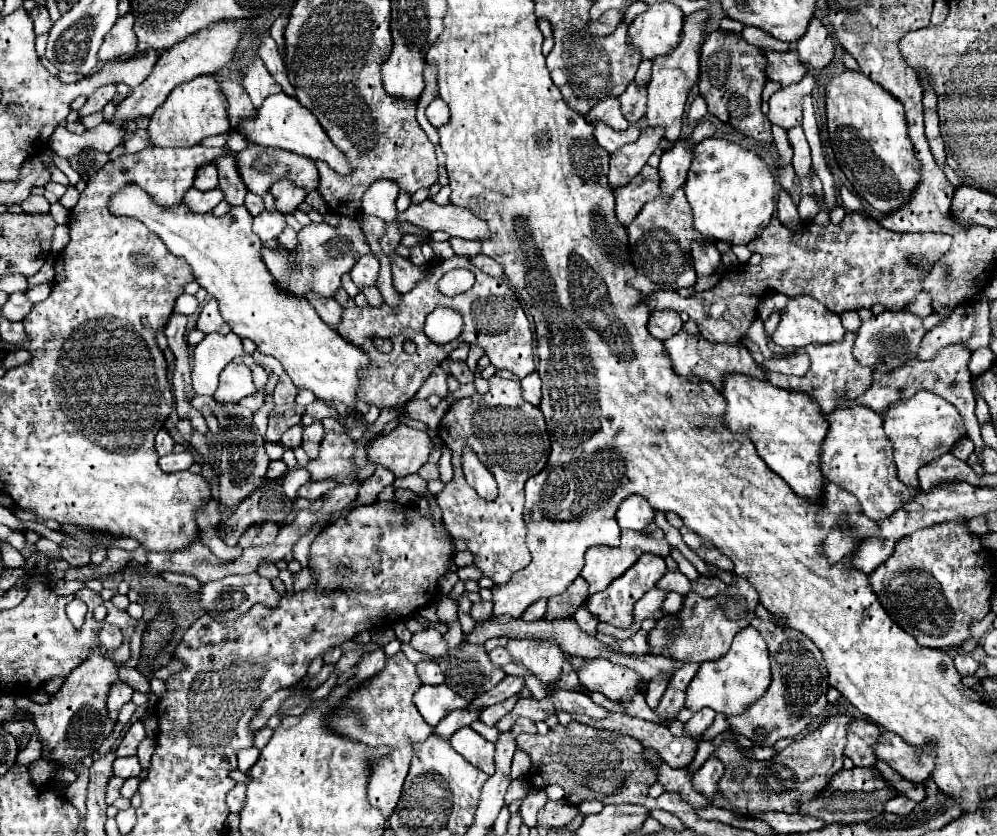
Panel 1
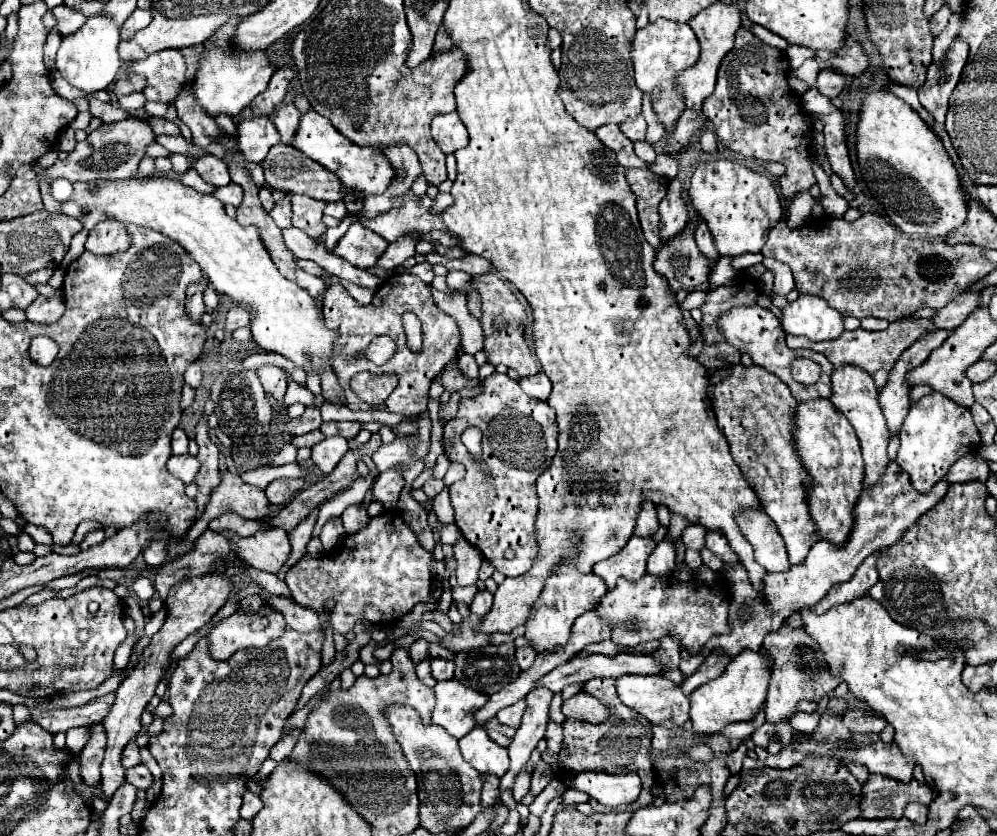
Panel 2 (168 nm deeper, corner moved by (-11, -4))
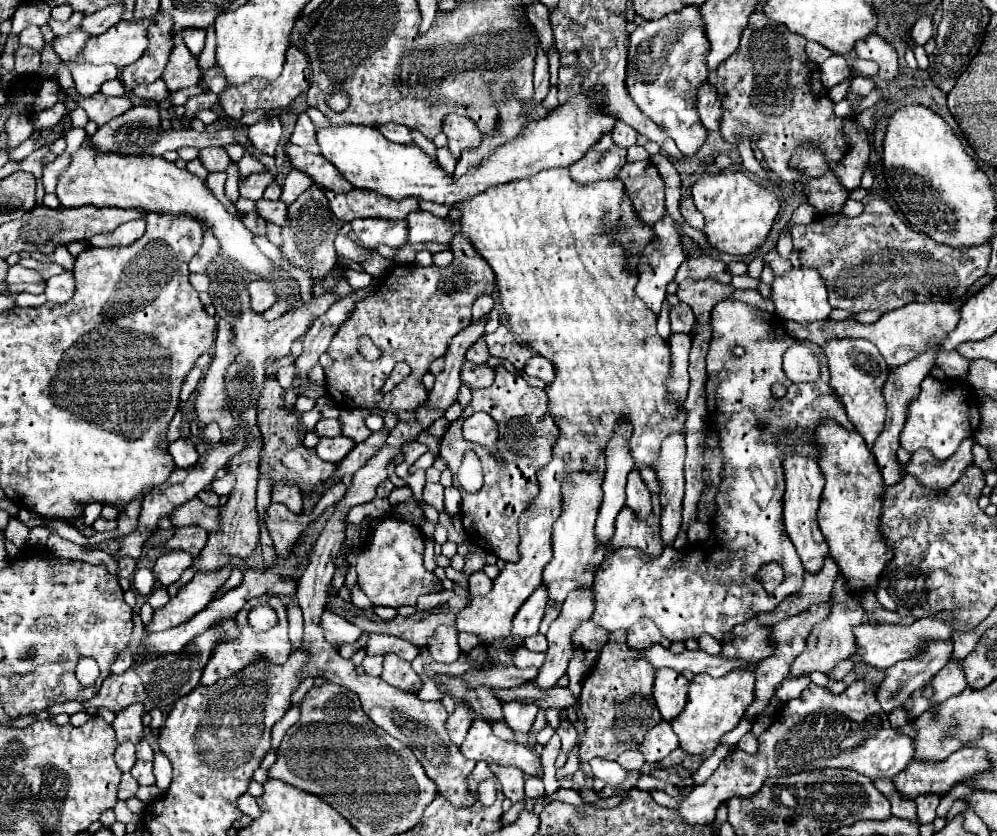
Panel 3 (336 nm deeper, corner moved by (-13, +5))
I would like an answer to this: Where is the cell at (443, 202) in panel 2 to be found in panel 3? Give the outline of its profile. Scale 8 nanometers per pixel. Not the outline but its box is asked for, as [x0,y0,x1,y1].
[418,200,450,218]

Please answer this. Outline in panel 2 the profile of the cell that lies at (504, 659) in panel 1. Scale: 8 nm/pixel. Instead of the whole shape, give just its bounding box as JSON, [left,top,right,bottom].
[516,647,536,671]

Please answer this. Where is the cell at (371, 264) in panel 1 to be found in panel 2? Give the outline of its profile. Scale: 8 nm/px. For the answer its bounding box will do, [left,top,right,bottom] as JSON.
[374,235,420,271]

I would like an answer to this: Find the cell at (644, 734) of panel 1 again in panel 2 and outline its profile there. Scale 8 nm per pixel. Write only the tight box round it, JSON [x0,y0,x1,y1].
[562,691,610,725]

